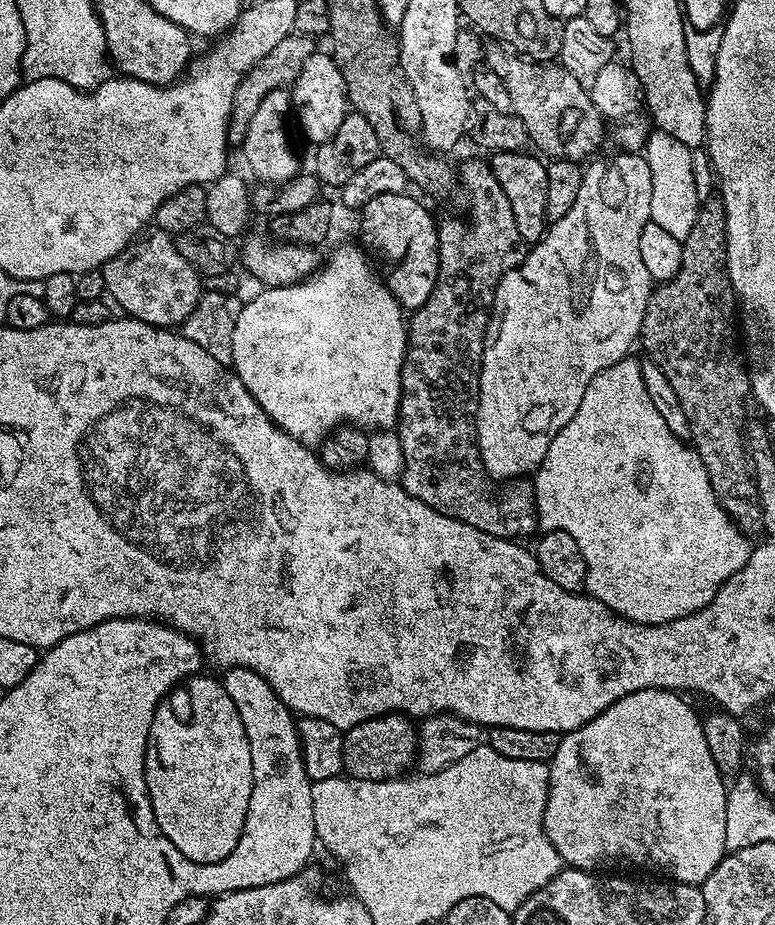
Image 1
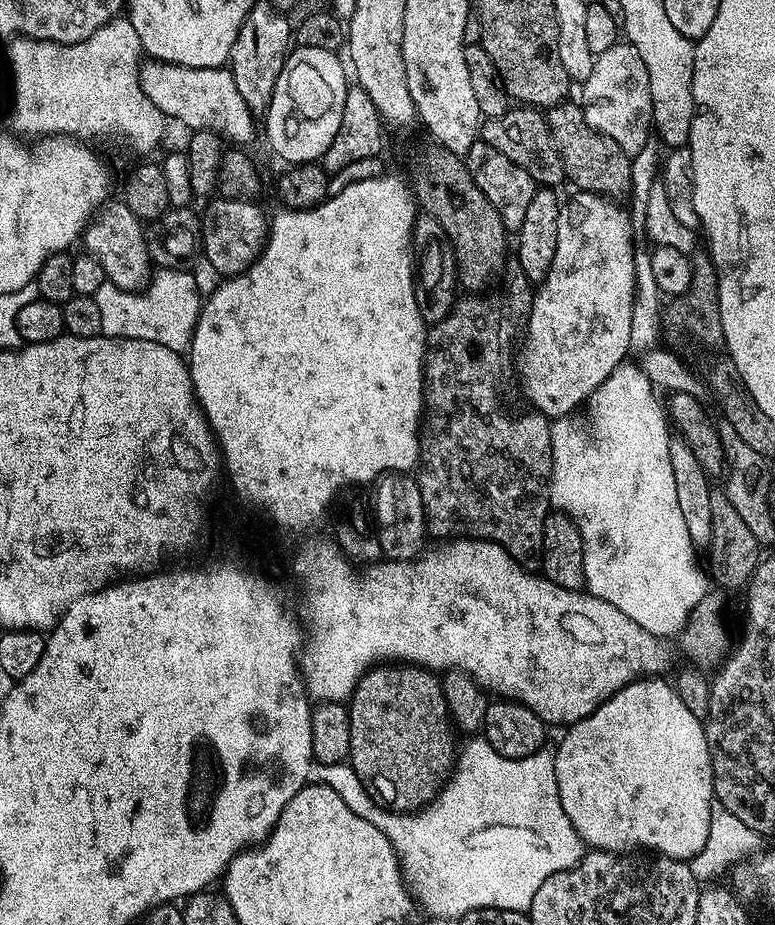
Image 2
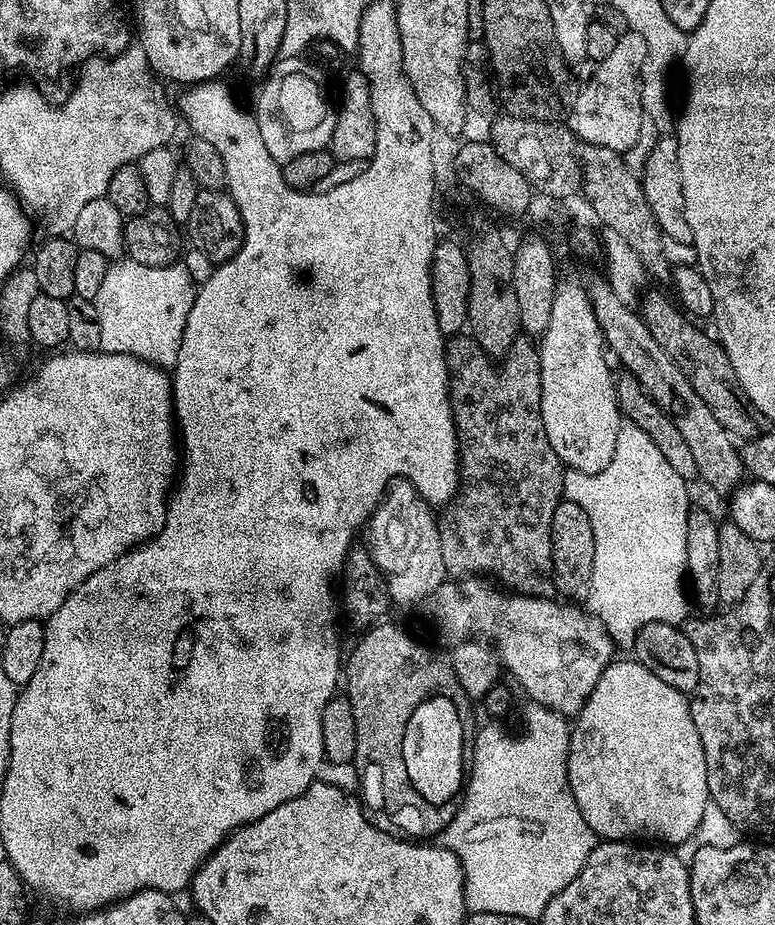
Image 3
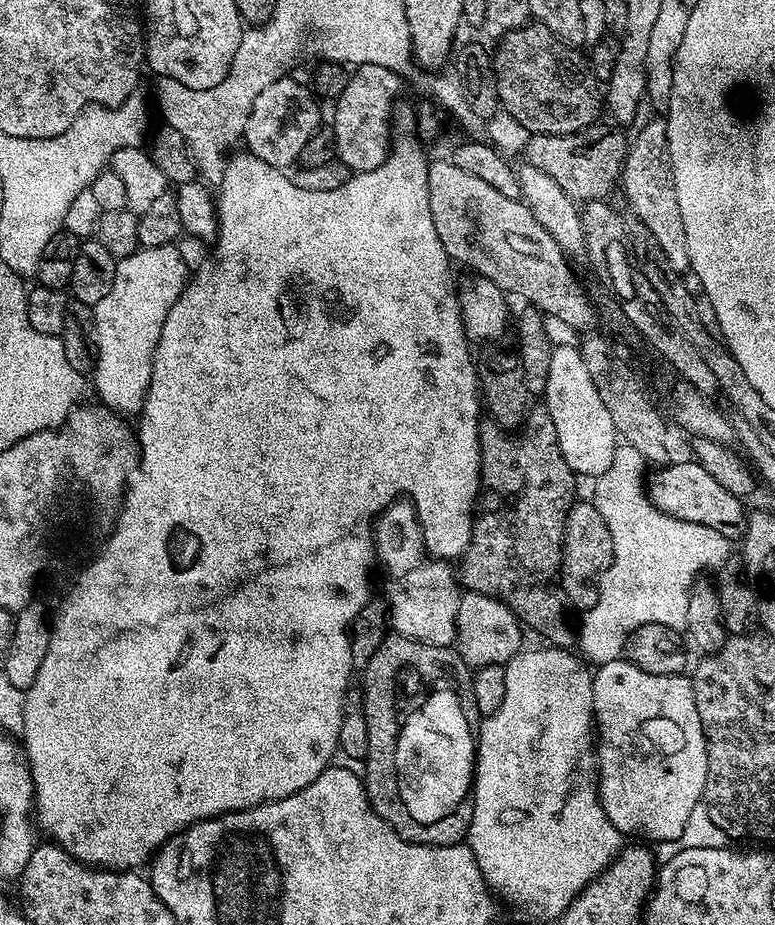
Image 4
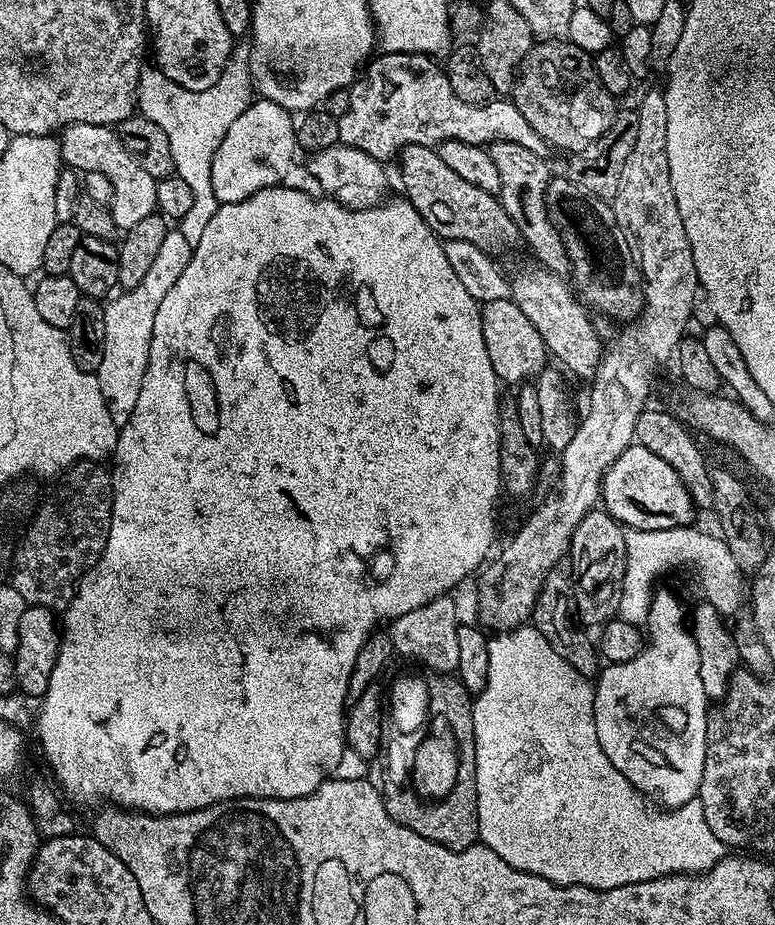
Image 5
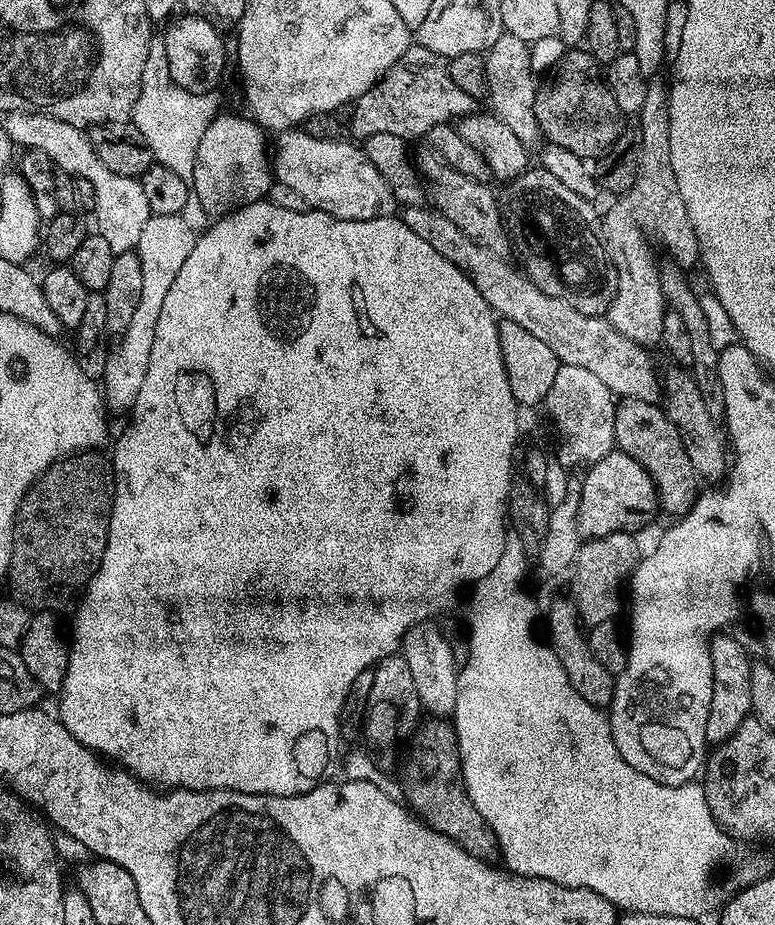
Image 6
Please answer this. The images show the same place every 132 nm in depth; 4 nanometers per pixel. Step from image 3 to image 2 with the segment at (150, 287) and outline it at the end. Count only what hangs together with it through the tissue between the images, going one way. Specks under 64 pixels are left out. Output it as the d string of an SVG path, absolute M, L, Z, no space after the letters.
M191 271L164 272L156 281L153 279L144 293L124 292L120 288L105 282L102 290L96 292L98 311L102 313L102 333L105 336L138 338L148 342L158 342L178 353L183 353L191 345L192 336L196 333L196 323L200 320L202 297L194 282Z

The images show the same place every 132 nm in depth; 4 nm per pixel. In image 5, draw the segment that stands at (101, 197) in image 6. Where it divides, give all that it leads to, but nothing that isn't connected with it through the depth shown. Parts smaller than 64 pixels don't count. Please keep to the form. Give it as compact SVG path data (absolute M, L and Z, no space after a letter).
M69 124L59 133L60 159L77 173L97 172L103 174L114 190L110 211L117 229L127 230L137 225L142 218L157 211L156 179L142 166L138 166L134 156L122 146L120 135L106 124Z

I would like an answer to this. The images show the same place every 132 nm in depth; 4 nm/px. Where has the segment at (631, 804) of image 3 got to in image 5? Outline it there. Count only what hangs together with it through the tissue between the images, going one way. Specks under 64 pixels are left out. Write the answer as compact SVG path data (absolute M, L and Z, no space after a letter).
M659 593L653 597L648 608L644 647L630 662L608 664L595 677L594 687L594 723L606 758L626 774L639 792L651 794L655 803L665 809L681 808L686 802L697 799L706 762L710 701L698 678L698 646L694 646L692 629L686 623L686 608L684 612L674 593Z

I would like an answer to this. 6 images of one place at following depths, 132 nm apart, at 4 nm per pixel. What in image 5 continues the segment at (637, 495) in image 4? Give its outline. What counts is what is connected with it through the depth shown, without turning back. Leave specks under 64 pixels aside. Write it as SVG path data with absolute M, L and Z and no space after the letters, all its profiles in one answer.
M685 526L682 528L671 528L670 530L638 530L637 528L633 528L631 530L625 531L624 534L624 541L626 542L626 554L628 557L626 558L626 570L624 571L624 588L622 591L620 591L620 612L622 613L622 618L626 622L630 622L631 624L638 624L643 625L645 621L647 621L648 618L648 608L650 605L652 605L652 600L654 597L654 590L652 590L652 587L656 584L656 579L659 578L660 575L663 574L664 571L667 570L668 567L671 566L671 564L692 564L692 572L694 575L696 575L696 588L698 591L701 592L703 599L707 601L707 603L713 604L714 607L718 610L718 614L722 614L725 618L732 618L737 615L741 611L740 608L743 606L745 607L746 604L746 580L744 584L744 576L745 573L742 571L740 564L738 561L734 558L734 554L730 550L730 546L728 543L723 540L719 535L713 534L711 536L708 532L699 532L698 529L696 529L696 526Z

